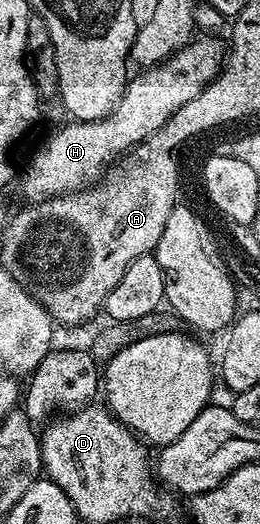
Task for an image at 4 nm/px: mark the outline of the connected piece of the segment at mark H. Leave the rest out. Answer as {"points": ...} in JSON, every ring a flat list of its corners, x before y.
{"points":[[213,34,194,35,164,64,142,71,142,76,134,80,132,77,110,116,101,120,68,122,54,136,47,137,41,149,30,158,25,177,21,180,21,192,26,201,50,200,52,196,64,196,66,192,84,189,94,172,99,171,101,164,107,163,116,152,128,152,163,127,182,106,204,92,206,86,219,75,227,48,217,39]]}

